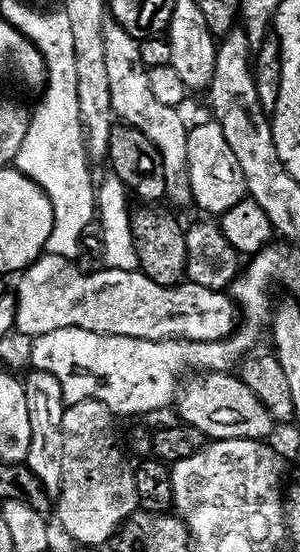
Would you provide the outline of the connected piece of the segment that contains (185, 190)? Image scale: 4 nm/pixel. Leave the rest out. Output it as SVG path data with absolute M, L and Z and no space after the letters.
M113 19L104 21L104 47L108 62L108 80L112 91L112 107L115 118L123 125L138 129L152 143L156 143L156 151L160 151L160 159L164 163L164 183L166 184L166 201L174 204L175 210L191 208L194 205L192 183L188 179L188 139L190 129L181 117L178 109L169 109L152 95L150 70L146 68L140 55L139 38L128 35L124 27Z

